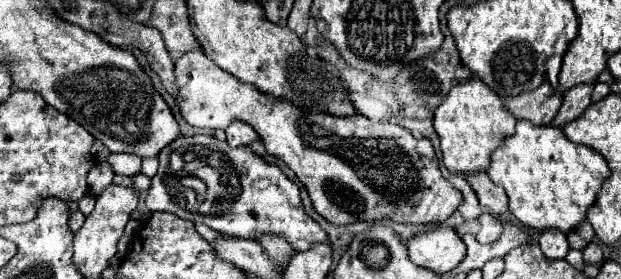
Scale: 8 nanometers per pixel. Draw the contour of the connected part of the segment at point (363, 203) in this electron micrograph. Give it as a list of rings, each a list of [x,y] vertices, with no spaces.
[[[202,51],[184,53],[176,65],[176,105],[180,107],[182,117],[192,127],[206,129],[226,129],[232,119],[240,119],[256,129],[266,151],[274,157],[280,157],[300,179],[300,183],[308,189],[310,199],[318,215],[334,225],[350,225],[356,221],[378,221],[392,219],[398,223],[442,223],[446,221],[462,203],[462,193],[450,185],[440,173],[438,159],[434,147],[428,139],[416,139],[410,131],[390,125],[390,123],[374,123],[362,115],[354,119],[334,119],[324,117],[320,113],[302,115],[290,101],[276,101],[254,89],[252,85],[244,85],[236,81],[230,73],[222,71],[214,65]]]

